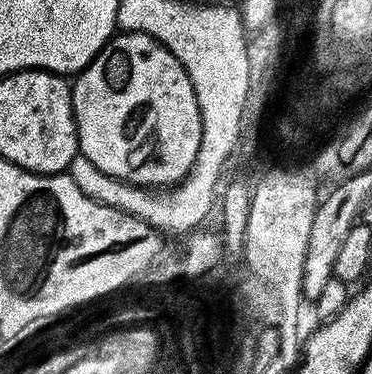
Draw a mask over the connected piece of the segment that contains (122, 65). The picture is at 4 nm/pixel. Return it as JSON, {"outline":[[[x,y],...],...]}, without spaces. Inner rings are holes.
{"outline":[[[144,31],[114,34],[104,49],[72,80],[71,90],[73,93],[73,120],[77,122],[77,146],[80,154],[94,163],[103,173],[126,183],[132,183],[134,187],[146,189],[169,189],[188,177],[194,161],[197,160],[201,144],[201,110],[197,104],[197,94],[183,69],[183,65],[179,65],[175,56],[158,39],[153,39]]]}

